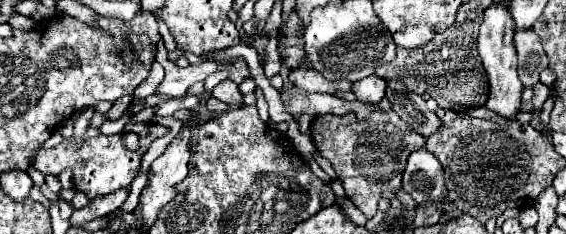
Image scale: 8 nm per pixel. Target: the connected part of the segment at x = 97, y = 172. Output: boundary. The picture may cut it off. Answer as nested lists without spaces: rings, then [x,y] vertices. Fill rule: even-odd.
[[[128,123],[124,125],[122,133],[116,135],[96,135],[88,141],[76,139],[76,137],[68,137],[56,147],[49,149],[40,149],[34,167],[44,175],[59,175],[65,168],[72,169],[74,173],[74,187],[76,191],[84,193],[88,199],[94,199],[98,195],[108,195],[118,191],[120,187],[126,187],[132,183],[132,179],[138,175],[138,167],[140,167],[140,159],[146,153],[148,145],[162,137],[166,133],[164,125],[156,125],[156,123]],[[124,133],[136,133],[140,137],[140,147],[136,151],[126,149],[122,135]]]

